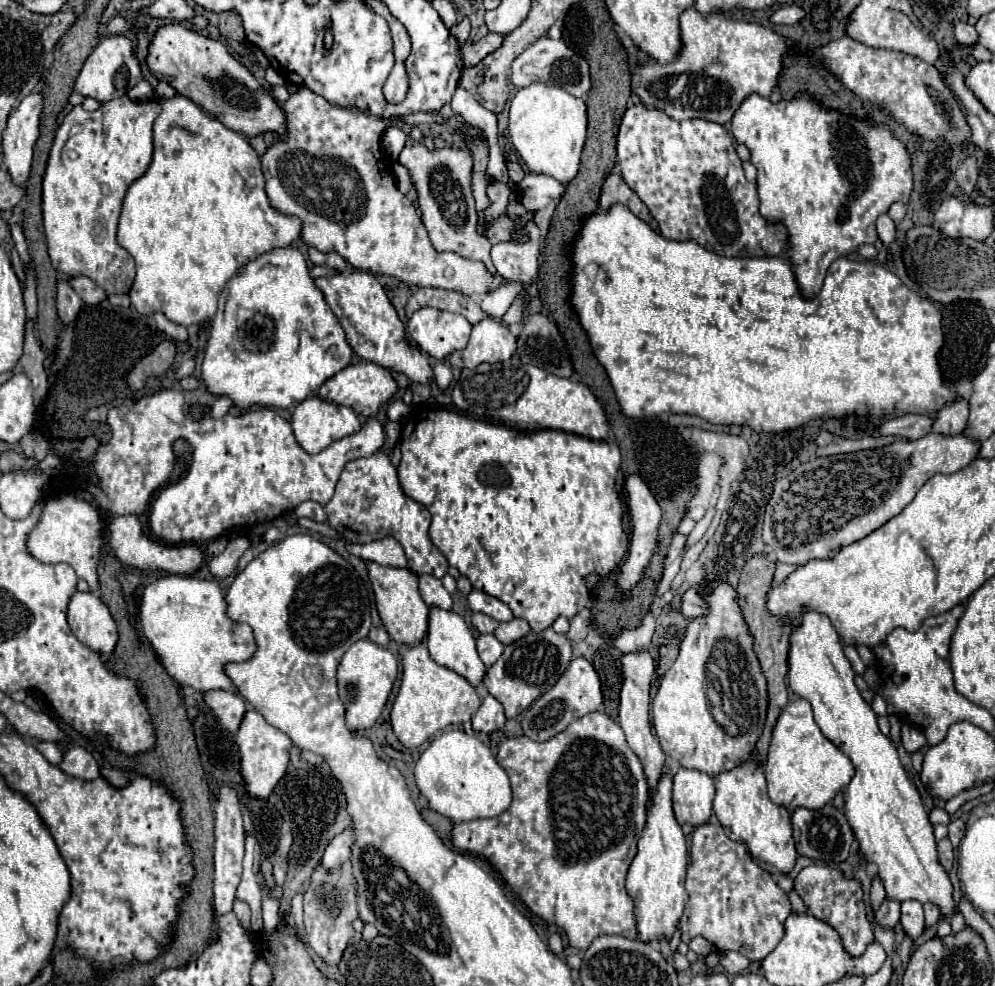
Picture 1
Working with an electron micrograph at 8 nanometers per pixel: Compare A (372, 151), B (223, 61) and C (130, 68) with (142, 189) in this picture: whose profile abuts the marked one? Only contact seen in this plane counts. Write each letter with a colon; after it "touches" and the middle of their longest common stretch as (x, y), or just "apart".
A: touches (272, 205)
B: touches (212, 115)
C: apart

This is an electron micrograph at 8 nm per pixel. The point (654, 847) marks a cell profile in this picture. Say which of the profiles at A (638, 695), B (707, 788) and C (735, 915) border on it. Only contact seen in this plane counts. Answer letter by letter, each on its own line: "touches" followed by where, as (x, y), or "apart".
A: touches (658, 779)
B: touches (671, 801)
C: touches (684, 885)

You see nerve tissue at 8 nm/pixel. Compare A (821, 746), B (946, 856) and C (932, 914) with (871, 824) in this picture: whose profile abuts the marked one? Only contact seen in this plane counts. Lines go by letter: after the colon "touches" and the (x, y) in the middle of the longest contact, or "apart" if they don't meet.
A: touches (829, 739)
B: touches (939, 860)
C: touches (936, 904)

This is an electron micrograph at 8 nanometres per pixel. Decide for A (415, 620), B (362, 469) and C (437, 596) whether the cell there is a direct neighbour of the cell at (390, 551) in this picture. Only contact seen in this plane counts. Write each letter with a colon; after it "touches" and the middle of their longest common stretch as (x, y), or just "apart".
A: touches (386, 565)
B: touches (381, 539)
C: apart

